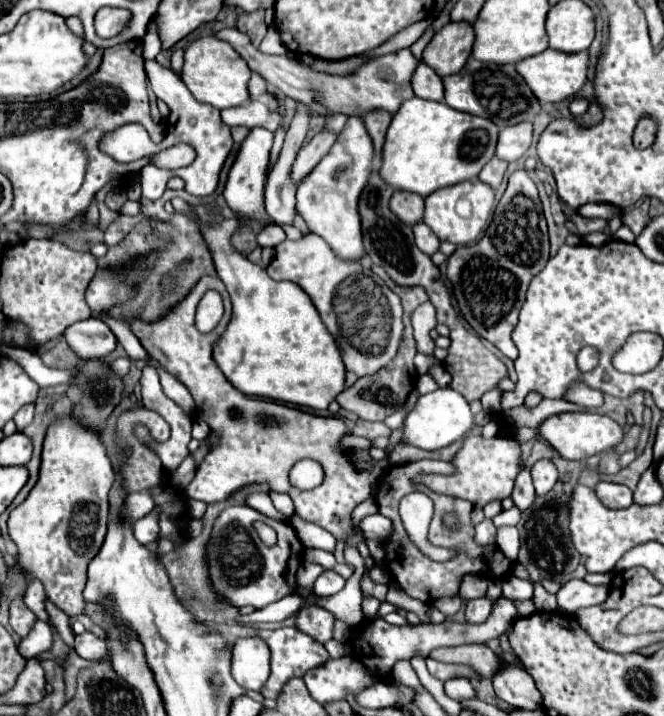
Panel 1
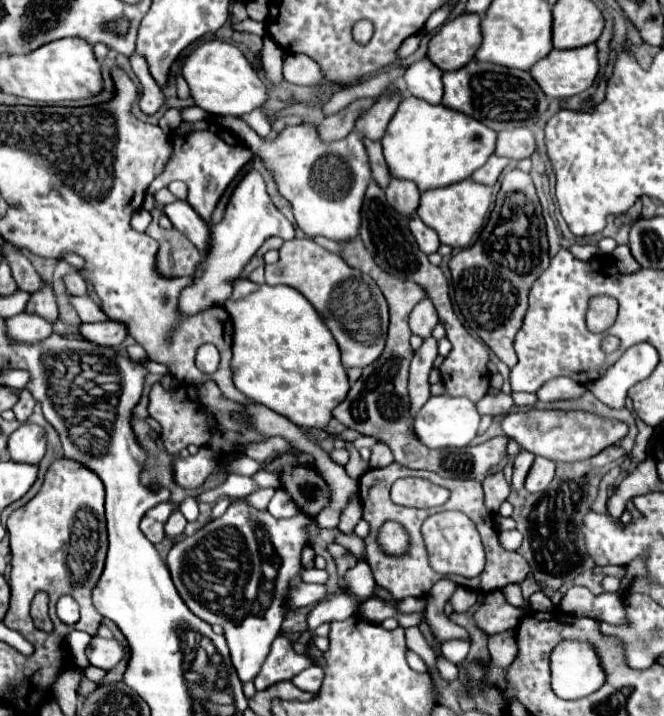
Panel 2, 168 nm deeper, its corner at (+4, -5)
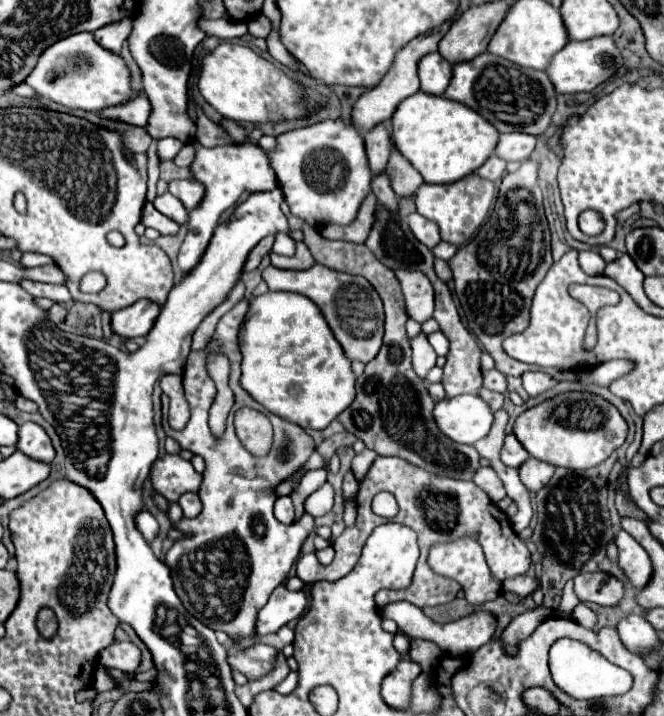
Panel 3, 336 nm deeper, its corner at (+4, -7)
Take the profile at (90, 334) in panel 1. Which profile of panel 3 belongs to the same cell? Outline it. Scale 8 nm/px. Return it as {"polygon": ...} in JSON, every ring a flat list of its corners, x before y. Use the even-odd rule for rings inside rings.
{"polygon":[[137,300,129,308,113,312,113,318,111,318,113,332,125,340,137,338,137,336,147,336,155,324,159,312,161,312,159,304,153,304,149,300]]}

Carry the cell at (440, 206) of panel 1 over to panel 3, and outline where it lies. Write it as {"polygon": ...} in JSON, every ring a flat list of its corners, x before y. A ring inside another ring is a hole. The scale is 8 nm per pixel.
{"polygon":[[475,172,453,182,453,184,421,184,421,188,415,194,417,212,429,220,435,220,441,230,441,240,451,244,465,244,473,238,473,234,479,230,483,220,487,218,487,212,491,210,491,204,495,200,495,186,491,180,481,180]]}

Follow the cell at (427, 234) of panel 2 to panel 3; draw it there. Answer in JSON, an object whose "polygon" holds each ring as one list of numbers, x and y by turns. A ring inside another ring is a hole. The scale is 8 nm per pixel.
{"polygon":[[417,212,409,214,409,228,411,228,411,232,415,234,415,238,417,238,419,242,423,242,427,248,435,248,435,246,441,242,437,224,435,224,433,220,423,218,423,216,417,214]]}

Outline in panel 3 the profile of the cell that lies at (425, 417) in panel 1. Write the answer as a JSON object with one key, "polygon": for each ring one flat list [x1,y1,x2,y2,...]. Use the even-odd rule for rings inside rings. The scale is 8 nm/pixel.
{"polygon":[[475,394,443,398,433,414,441,432,459,444,475,444,489,434,493,424,491,408]]}

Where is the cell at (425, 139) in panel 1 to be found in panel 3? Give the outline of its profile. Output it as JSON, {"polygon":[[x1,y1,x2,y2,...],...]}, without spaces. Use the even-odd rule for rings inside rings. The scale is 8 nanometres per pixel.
{"polygon":[[421,90,397,106,391,136,399,152,411,160,425,182,431,184,455,182,475,172,491,156,499,140,497,128,493,128,493,124,489,124,483,116,477,116,471,108,463,108,455,100]]}

